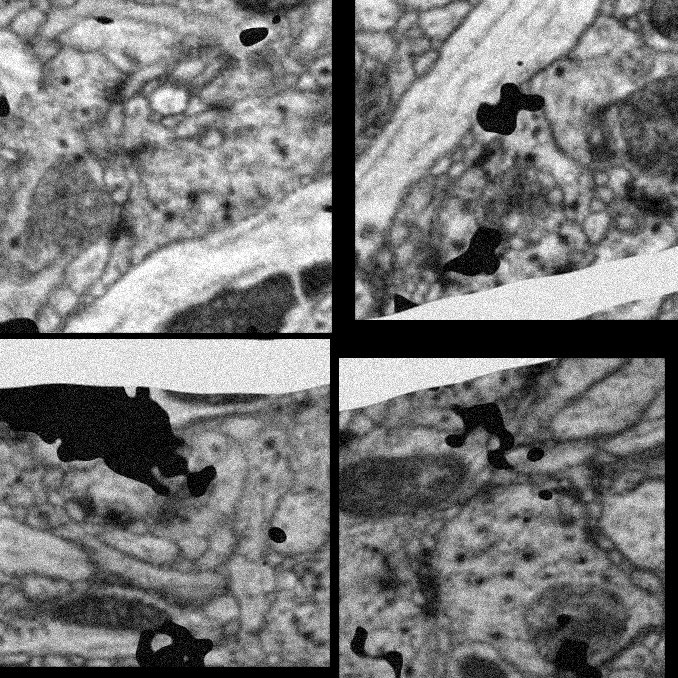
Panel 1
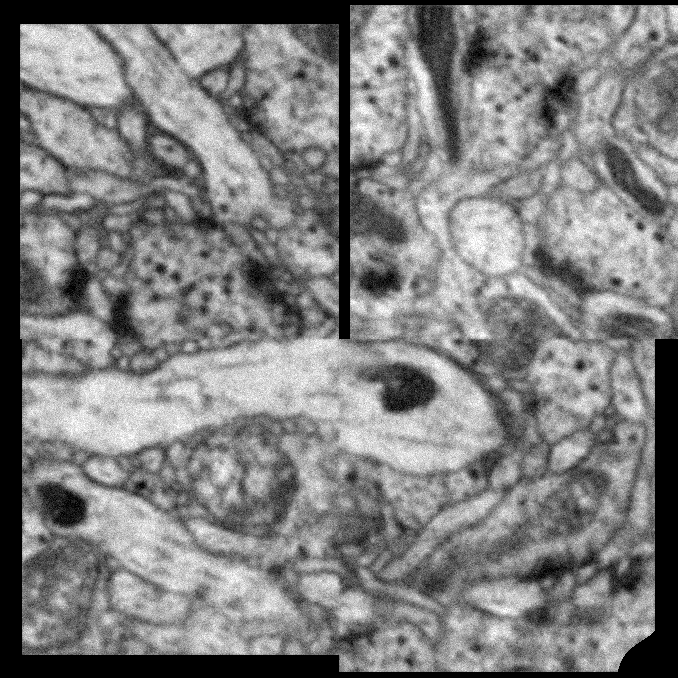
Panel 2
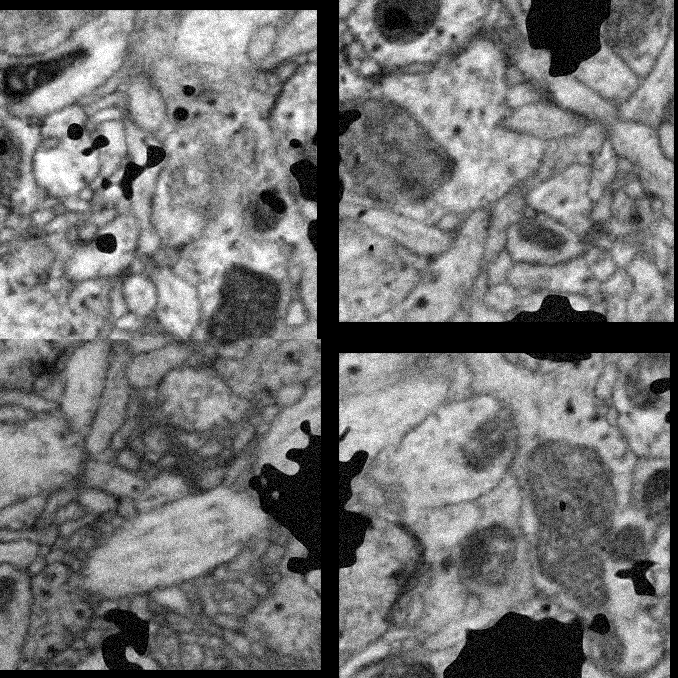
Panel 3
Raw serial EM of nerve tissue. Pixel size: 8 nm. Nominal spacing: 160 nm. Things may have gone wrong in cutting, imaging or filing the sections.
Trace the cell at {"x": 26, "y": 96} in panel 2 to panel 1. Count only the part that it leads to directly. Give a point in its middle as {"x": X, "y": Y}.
{"x": 613, "y": 404}

